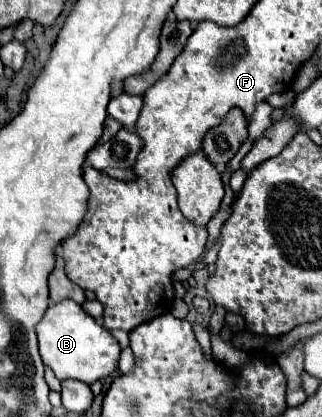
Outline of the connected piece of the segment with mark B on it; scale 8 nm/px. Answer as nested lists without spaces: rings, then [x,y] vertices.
[[[65,299],[55,305],[49,305],[43,319],[35,327],[39,339],[39,353],[47,367],[53,369],[59,381],[63,379],[79,379],[87,385],[111,375],[117,367],[121,347],[117,339],[99,325],[89,313],[81,309],[79,303]]]

